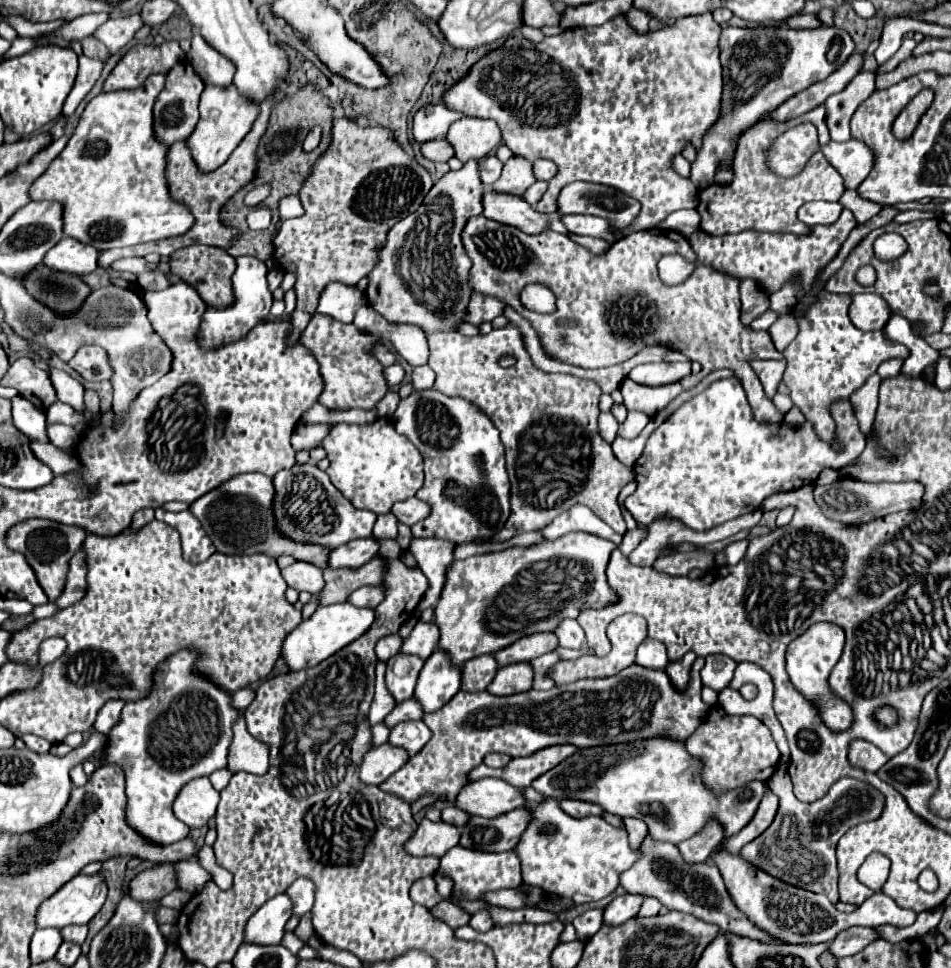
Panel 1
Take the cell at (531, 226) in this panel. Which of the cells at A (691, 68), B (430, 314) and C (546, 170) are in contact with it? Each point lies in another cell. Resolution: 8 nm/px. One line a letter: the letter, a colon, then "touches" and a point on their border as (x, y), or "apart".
A: touches (543, 212)
B: touches (482, 202)
C: apart

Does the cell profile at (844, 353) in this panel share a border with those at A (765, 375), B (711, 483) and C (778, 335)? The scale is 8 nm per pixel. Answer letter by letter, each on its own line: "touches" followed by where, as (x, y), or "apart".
A: touches (784, 368)
B: touches (832, 416)
C: touches (796, 334)

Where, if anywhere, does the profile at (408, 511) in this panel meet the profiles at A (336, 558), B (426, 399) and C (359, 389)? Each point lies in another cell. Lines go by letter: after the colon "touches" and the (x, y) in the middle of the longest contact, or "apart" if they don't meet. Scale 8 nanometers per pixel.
A: apart
B: touches (428, 505)
C: apart

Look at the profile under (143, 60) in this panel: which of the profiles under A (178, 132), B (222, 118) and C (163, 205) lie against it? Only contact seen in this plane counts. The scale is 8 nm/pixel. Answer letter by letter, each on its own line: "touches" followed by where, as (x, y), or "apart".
A: touches (174, 65)
B: apart
C: touches (137, 87)

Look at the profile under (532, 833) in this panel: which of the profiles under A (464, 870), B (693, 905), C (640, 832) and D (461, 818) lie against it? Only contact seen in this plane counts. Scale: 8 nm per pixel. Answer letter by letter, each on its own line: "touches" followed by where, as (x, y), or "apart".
A: touches (521, 865)
B: touches (629, 867)
C: touches (628, 840)
D: apart

